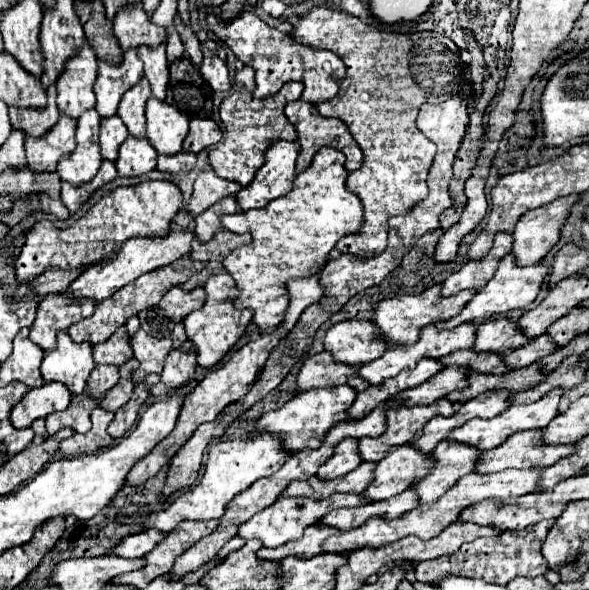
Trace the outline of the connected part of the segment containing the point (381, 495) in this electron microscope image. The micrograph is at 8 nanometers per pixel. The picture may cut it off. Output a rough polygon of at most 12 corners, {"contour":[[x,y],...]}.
{"contour":[[409,445],[375,463],[361,495],[389,499],[425,477],[429,457]]}

